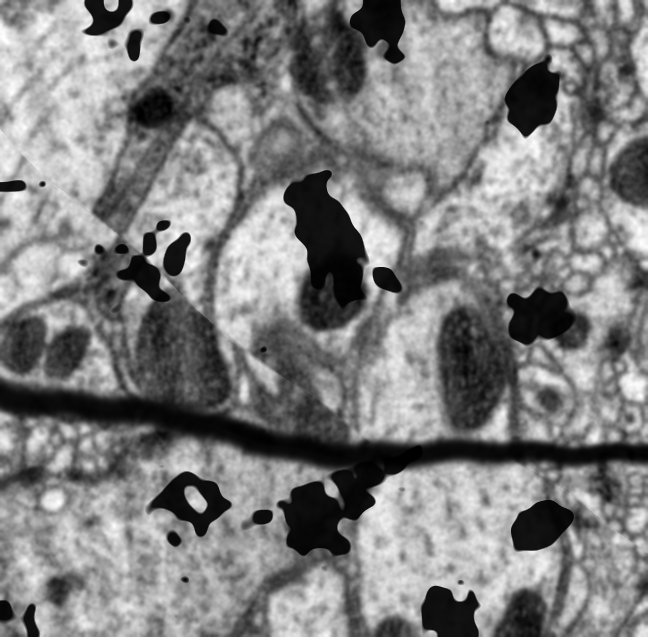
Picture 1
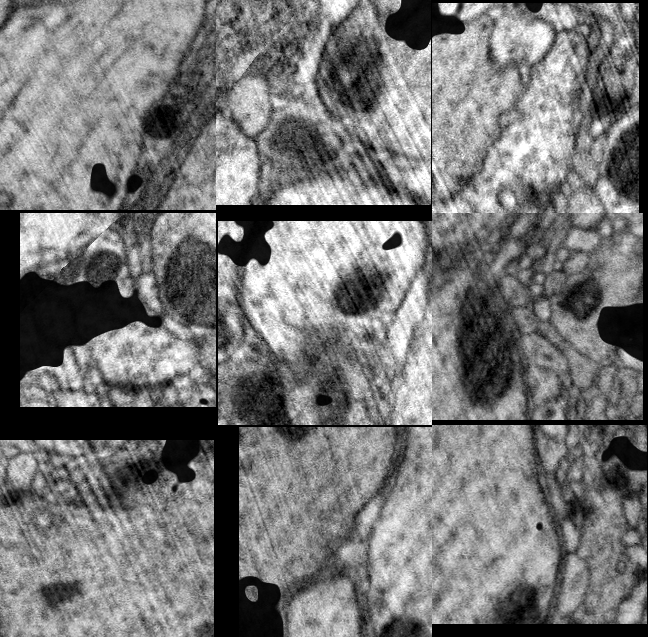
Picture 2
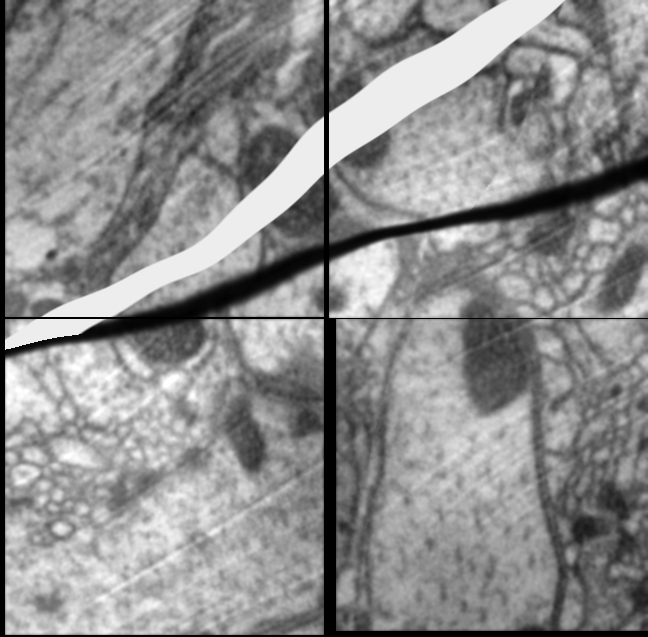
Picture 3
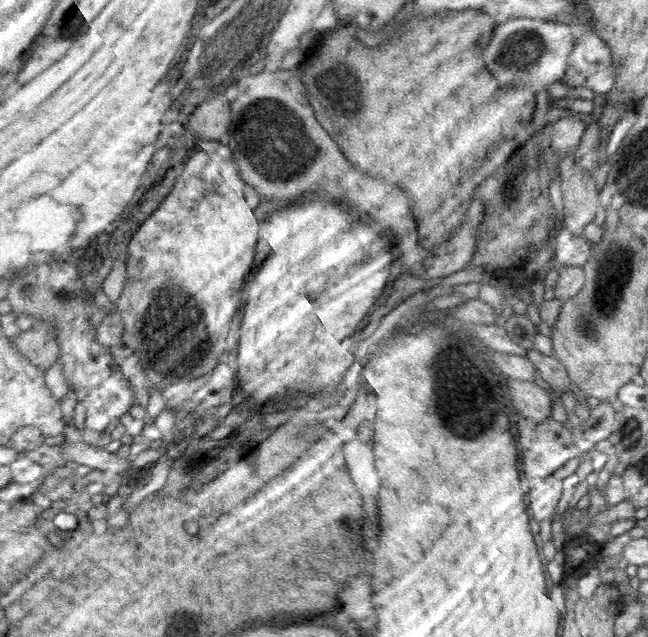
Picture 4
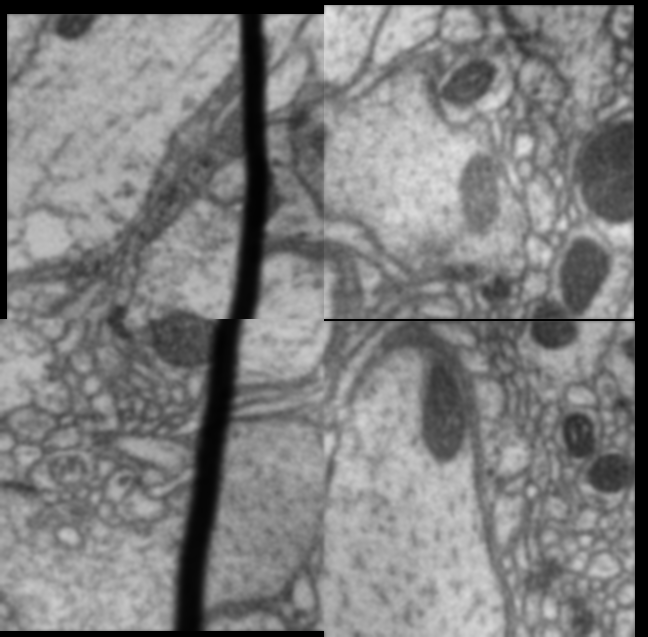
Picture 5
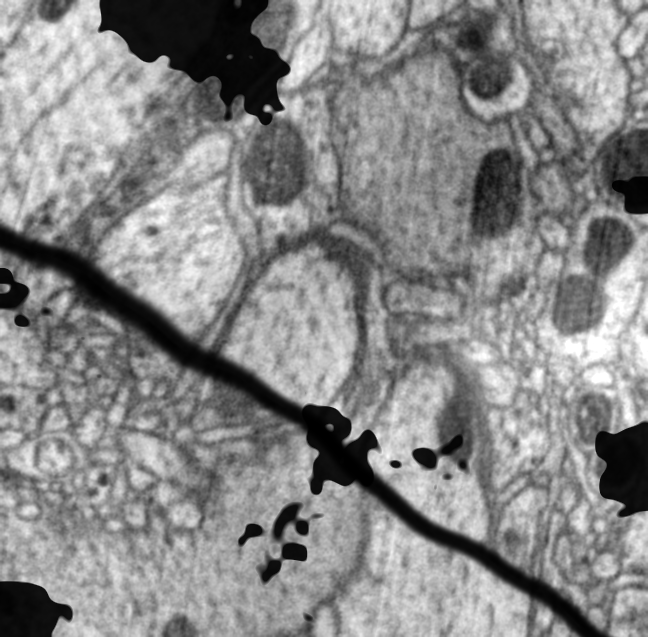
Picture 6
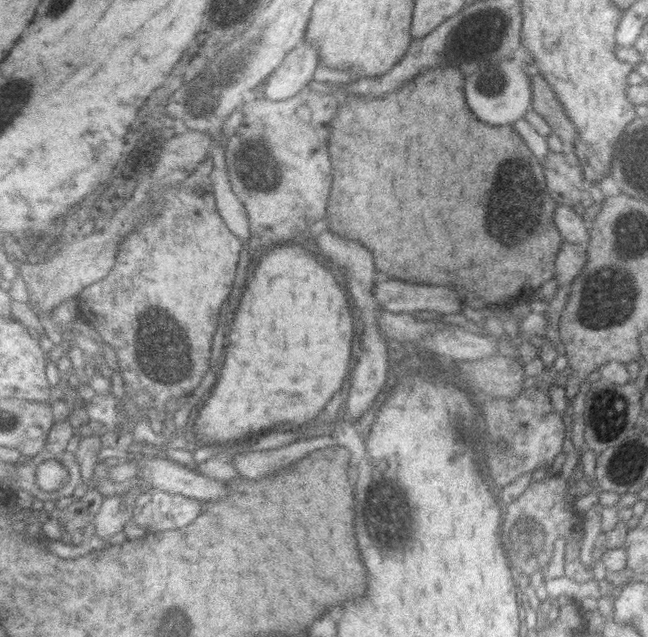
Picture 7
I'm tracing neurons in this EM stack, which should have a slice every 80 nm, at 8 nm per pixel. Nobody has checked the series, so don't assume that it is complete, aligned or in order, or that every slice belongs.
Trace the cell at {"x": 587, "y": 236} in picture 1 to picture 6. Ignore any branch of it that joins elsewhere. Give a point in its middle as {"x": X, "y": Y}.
{"x": 550, "y": 184}

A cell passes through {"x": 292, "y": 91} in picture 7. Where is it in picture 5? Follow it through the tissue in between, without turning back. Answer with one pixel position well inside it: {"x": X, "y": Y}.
{"x": 279, "y": 90}

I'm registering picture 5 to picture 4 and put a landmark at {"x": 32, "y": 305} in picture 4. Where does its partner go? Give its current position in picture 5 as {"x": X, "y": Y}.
{"x": 40, "y": 314}

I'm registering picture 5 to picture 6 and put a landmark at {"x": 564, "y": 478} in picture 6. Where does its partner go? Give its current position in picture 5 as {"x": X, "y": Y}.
{"x": 550, "y": 485}

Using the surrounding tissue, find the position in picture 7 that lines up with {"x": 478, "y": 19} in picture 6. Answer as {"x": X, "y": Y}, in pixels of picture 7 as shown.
{"x": 485, "y": 18}

